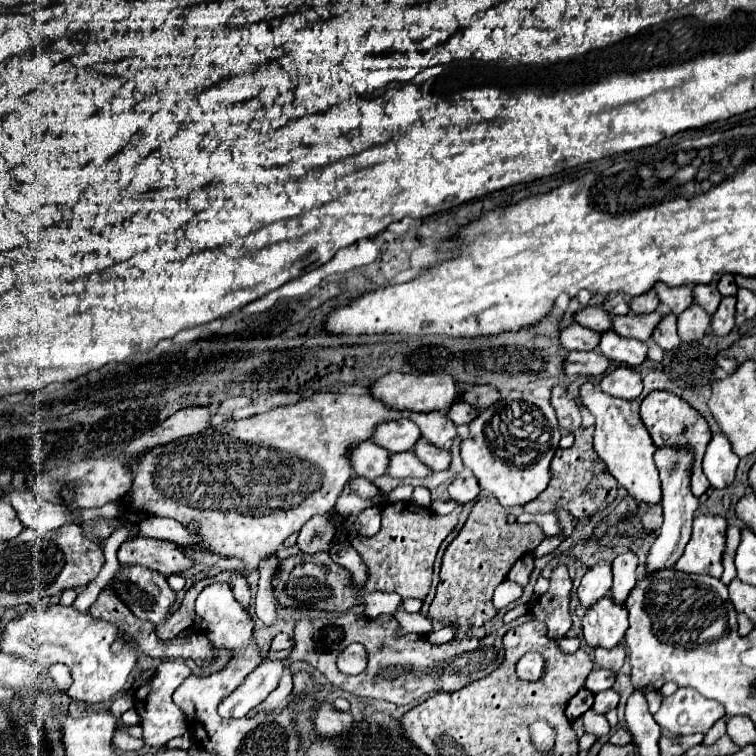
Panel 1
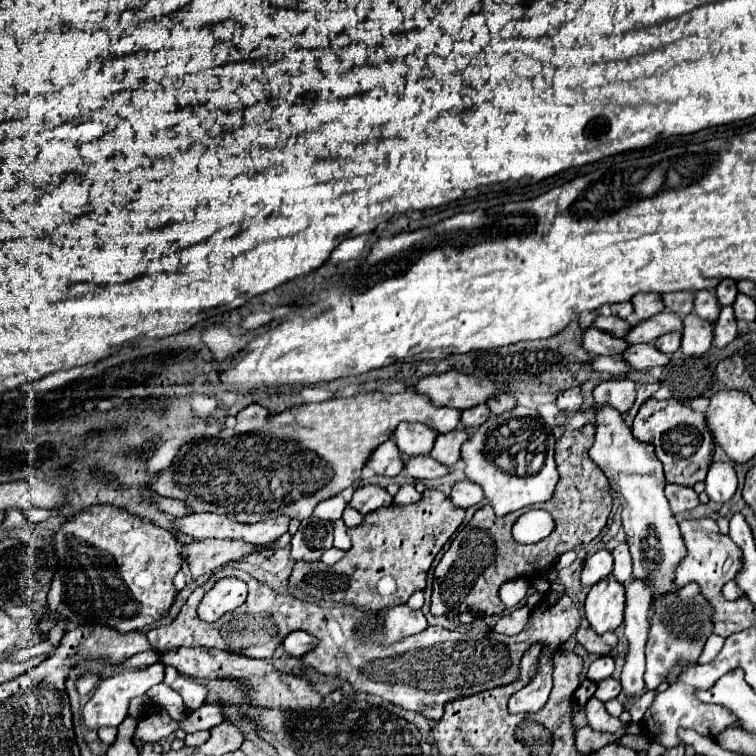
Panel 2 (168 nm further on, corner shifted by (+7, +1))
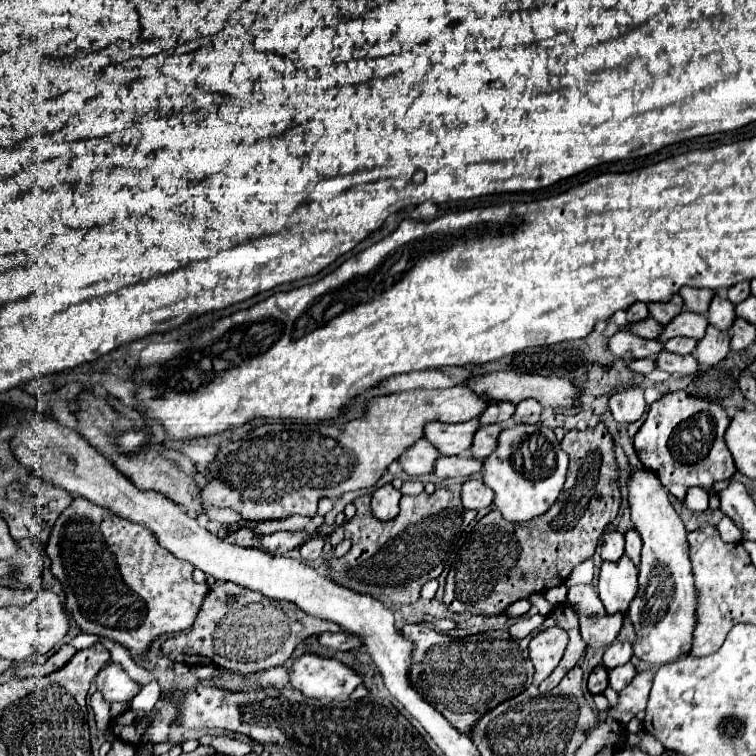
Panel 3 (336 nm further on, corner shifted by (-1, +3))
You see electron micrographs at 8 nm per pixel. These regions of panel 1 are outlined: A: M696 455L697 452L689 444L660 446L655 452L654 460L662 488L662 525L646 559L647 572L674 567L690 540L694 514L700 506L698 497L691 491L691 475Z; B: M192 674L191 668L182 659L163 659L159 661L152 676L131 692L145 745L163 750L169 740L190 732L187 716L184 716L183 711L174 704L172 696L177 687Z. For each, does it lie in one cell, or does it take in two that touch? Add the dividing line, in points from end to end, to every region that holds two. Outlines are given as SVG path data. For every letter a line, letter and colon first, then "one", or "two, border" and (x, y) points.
A: one
B: one

